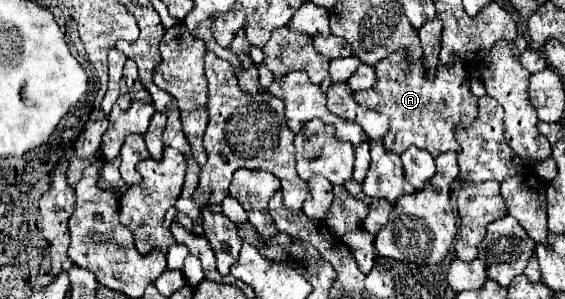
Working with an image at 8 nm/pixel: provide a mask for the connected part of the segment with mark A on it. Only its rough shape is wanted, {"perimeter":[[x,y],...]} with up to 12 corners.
{"perimeter":[[406,50],[376,64],[378,82],[354,92],[384,112],[384,146],[434,158],[460,152],[454,126],[478,112],[460,58],[428,80]]}

